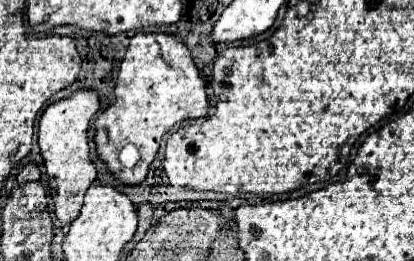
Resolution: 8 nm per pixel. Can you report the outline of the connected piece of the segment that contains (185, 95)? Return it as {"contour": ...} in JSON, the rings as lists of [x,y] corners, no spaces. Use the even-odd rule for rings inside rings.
{"contour":[[[137,32],[121,62],[115,102],[95,120],[97,154],[123,184],[145,180],[163,134],[183,120],[207,116],[209,102],[201,78],[185,42],[167,32]]]}

